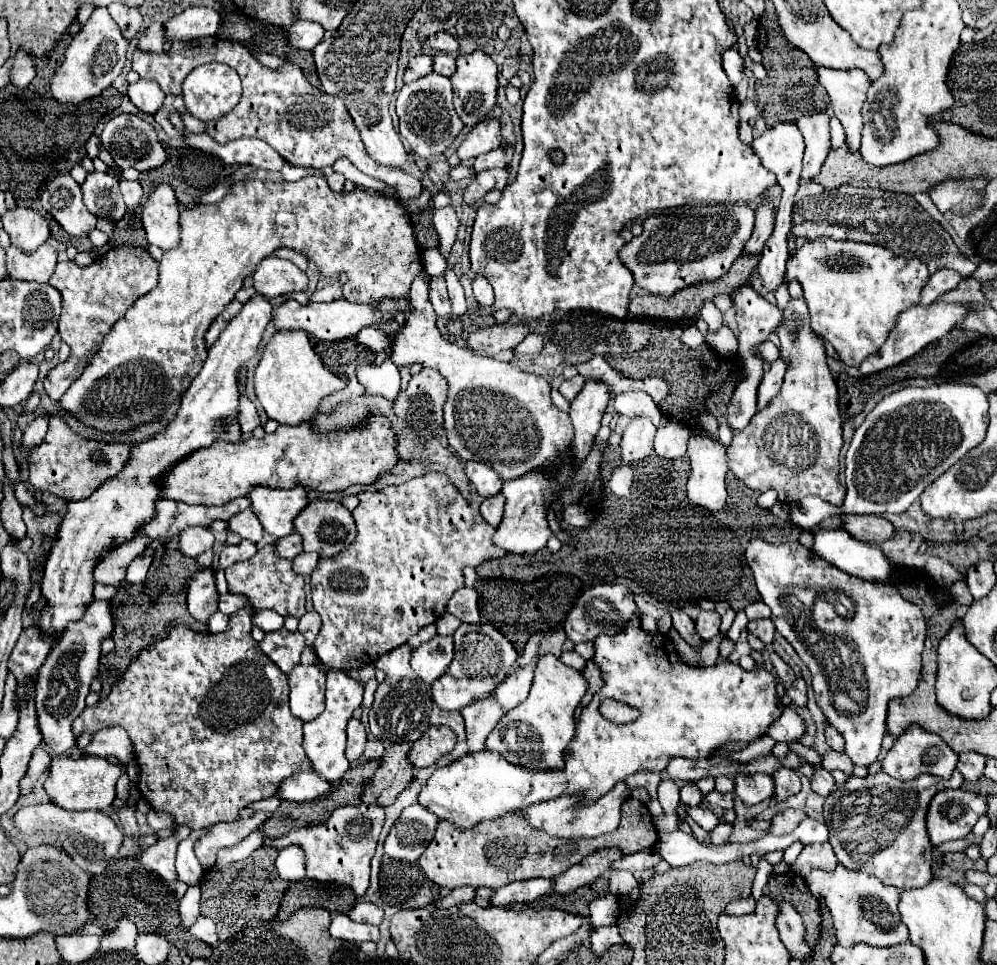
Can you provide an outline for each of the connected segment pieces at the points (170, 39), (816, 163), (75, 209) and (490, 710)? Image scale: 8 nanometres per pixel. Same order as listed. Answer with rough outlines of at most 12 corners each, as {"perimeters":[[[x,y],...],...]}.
{"perimeters":[[[190,7],[164,23],[164,43],[210,37],[218,11]],[[830,115],[796,125],[806,141],[802,179],[812,179],[830,151]],[[70,175],[54,177],[40,203],[70,235],[88,237],[96,217]],[[494,697],[462,709],[466,743],[482,751],[488,733],[502,717]]]}

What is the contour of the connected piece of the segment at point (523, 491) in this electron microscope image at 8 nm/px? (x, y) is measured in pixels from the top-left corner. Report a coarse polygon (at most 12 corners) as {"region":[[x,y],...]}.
{"region":[[538,469],[504,481],[494,543],[536,553],[552,535],[546,503],[556,475]]}

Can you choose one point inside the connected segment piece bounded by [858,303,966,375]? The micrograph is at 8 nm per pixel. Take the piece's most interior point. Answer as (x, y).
(916, 327)

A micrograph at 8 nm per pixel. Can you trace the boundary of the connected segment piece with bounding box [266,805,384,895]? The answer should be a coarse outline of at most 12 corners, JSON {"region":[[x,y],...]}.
{"region":[[338,807],[298,843],[308,879],[364,895],[384,807]]}

